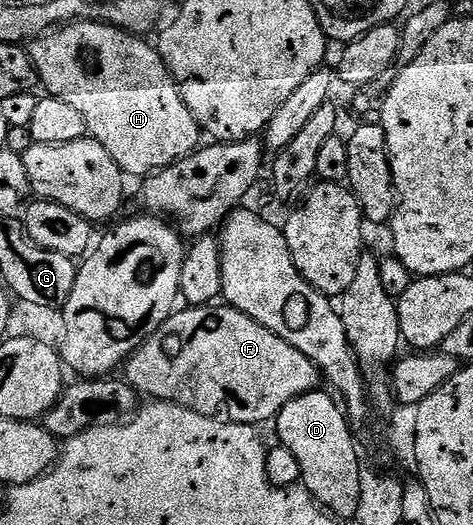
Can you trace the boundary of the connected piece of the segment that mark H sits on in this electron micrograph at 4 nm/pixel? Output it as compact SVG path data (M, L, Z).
M82 19L32 42L27 49L43 89L45 85L44 92L75 107L75 111L83 115L83 123L87 123L88 136L107 147L107 155L115 159L122 173L136 179L158 173L181 158L196 153L203 138L203 130L195 115L187 111L187 103L183 103L181 92L173 82L164 59L152 44L148 45L145 41L148 40L110 25L102 25L99 21Z

